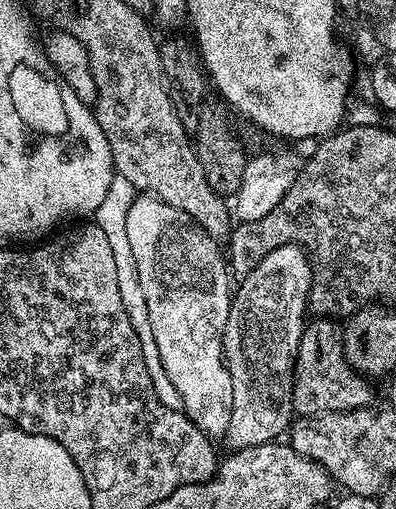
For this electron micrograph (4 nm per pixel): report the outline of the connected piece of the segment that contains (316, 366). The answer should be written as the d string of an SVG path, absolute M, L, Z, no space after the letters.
M315 318L304 327L295 355L294 384L290 395L296 417L316 416L322 412L352 412L372 403L372 381L349 366L343 349L343 328L335 324L338 323L331 318Z

